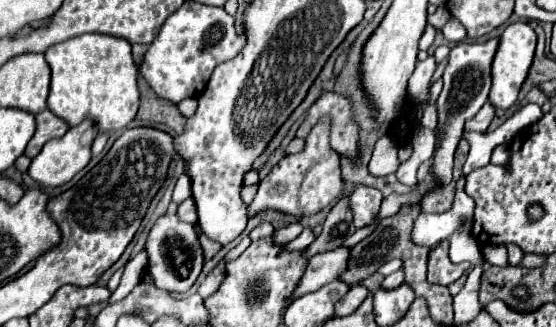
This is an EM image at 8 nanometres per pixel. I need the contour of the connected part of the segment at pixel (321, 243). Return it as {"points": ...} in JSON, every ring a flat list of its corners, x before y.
{"points":[[340,199,330,209,330,213,322,225,322,233,304,249,304,257,312,259,318,253,338,249,354,231,356,231,356,227,352,223,352,211,348,207,348,201]]}

